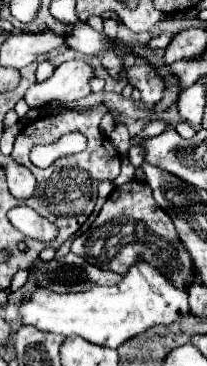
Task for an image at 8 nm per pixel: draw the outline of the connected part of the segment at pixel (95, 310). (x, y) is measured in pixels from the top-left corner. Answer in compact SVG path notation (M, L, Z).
M142 261L142 263L136 263L130 269L130 273L126 273L126 279L122 279L122 283L118 283L114 287L95 286L84 293L54 293L46 287L34 285L26 295L22 295L18 313L20 313L22 325L34 325L40 331L58 333L64 337L80 335L90 343L116 349L126 339L130 339L138 333L144 333L152 325L168 325L176 319L184 317L186 313L190 313L190 307L188 307L188 291L178 291L162 273L158 273L154 267L150 267L148 263Z

